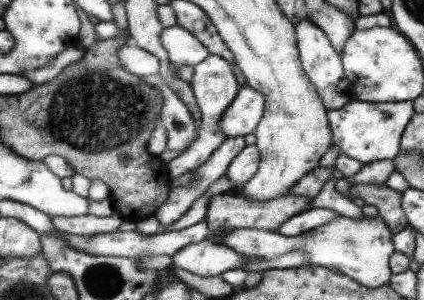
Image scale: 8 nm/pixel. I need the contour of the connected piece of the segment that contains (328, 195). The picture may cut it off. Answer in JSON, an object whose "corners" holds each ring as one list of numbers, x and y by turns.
{"corners":[[334,169,330,181,319,190,315,197,308,201,308,207,329,209,333,214,351,219,363,219,363,214,355,204,343,201,341,196,333,188,334,182,341,178,340,173]]}

